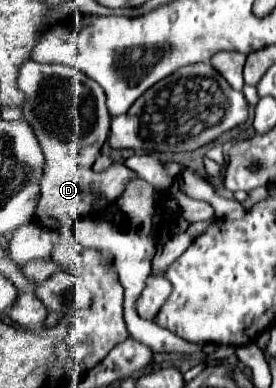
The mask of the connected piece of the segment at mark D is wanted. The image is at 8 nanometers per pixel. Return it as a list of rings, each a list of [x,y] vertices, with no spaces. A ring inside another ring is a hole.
[[[26,60],[20,66],[18,90],[26,96],[22,106],[24,120],[32,126],[46,156],[36,220],[44,220],[40,224],[46,228],[60,228],[60,222],[54,220],[62,220],[62,224],[72,222],[90,216],[104,206],[116,204],[124,194],[126,184],[138,176],[122,162],[117,163],[111,173],[92,170],[110,130],[110,112],[106,108],[104,90],[80,70],[64,64],[38,64],[34,60]]]

